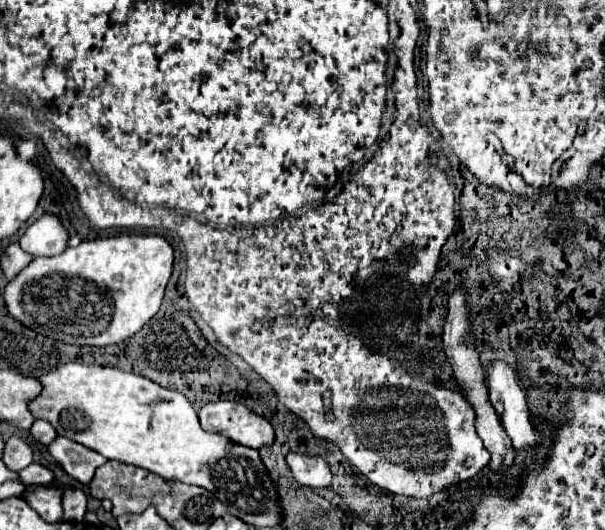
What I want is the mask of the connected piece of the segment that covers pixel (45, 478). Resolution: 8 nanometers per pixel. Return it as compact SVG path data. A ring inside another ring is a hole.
M31 464L29 468L21 470L17 476L27 486L29 484L49 484L53 480L53 472L47 470L47 468L43 468L41 464Z

